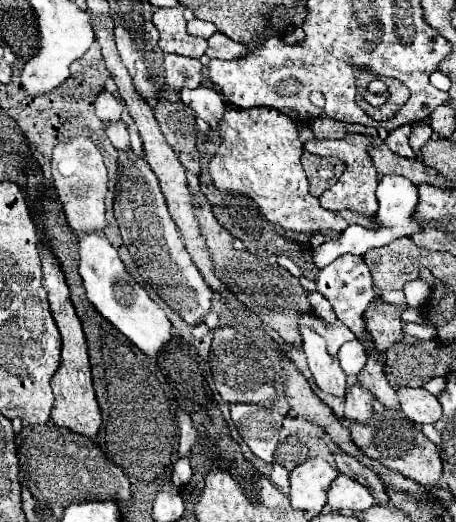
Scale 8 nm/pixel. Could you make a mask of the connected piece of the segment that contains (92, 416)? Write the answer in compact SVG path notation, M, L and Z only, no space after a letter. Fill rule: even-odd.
M42 243L38 245L38 249L40 249L40 257L42 257L42 271L44 271L42 285L48 291L50 311L52 311L52 317L60 329L60 335L62 335L62 363L52 379L52 389L54 389L56 401L54 401L50 417L60 427L64 425L64 427L70 427L70 431L74 431L74 433L96 439L100 425L102 425L102 413L100 413L100 405L98 405L98 399L96 399L94 387L92 387L90 363L88 363L88 351L86 351L86 339L82 333L82 325L80 325L80 319L78 319L74 305L70 301L70 291L66 287L66 281L64 281L58 261Z

